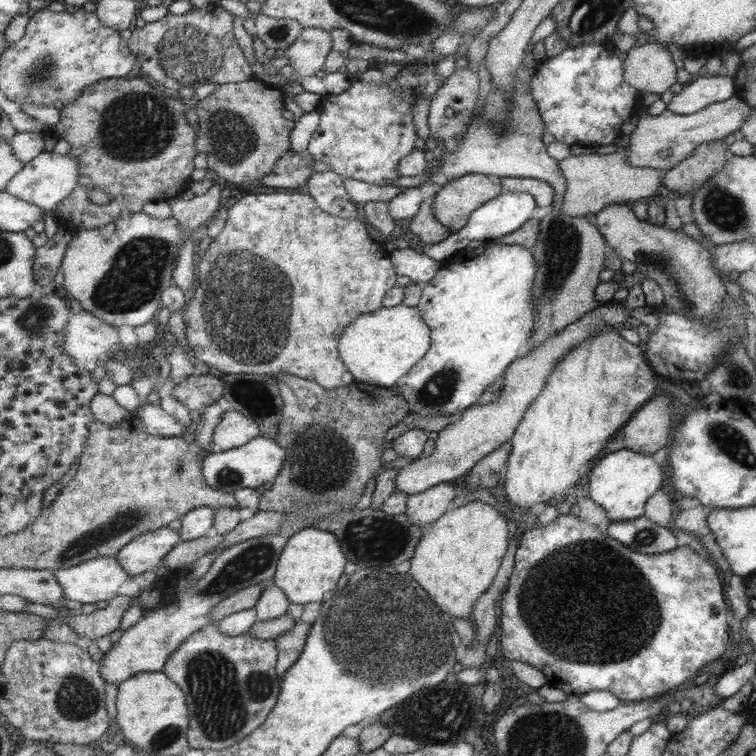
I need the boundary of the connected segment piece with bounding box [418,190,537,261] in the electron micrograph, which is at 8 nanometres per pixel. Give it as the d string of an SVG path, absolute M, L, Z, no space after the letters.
M507 190L506 193L496 196L489 203L474 211L470 215L470 220L458 232L450 233L450 236L442 242L430 244L430 246L419 240L418 244L420 243L420 246L418 249L432 260L442 261L450 256L456 256L472 240L494 241L520 230L522 226L525 226L526 222L529 222L532 211L536 206L536 198L532 197L528 192L510 192L510 190Z

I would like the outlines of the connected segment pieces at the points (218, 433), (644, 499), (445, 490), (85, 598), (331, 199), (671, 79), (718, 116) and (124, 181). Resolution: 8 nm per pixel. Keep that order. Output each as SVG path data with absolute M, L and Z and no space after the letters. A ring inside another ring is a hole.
M236 410L226 411L214 429L208 451L226 452L249 443L256 436L260 436L256 422Z
M622 448L612 454L603 455L599 464L594 465L589 479L586 492L598 506L602 506L609 523L644 516L645 504L652 498L652 494L657 494L664 480L662 468L652 460L652 454L634 452L630 448Z
M448 483L438 484L428 491L409 495L405 514L410 524L427 528L431 523L437 522L453 506L456 496L454 485Z
M104 556L60 570L56 576L66 591L68 603L79 606L118 598L129 574L118 557Z
M332 170L314 172L307 180L308 195L327 213L358 220L356 206L346 193L343 178Z
M650 41L631 48L623 60L626 82L643 94L662 95L676 84L676 66L660 43Z
M733 96L729 100L714 102L703 110L687 115L674 114L670 110L656 116L642 113L637 128L630 134L628 140L630 145L620 149L626 150L628 164L642 168L663 169L666 172L692 154L700 144L723 140L740 129L745 121L749 120L752 111L754 109L750 105Z
M134 78L134 79L106 79L101 83L94 84L93 87L86 88L86 91L77 100L70 102L65 106L61 106L61 122L55 128L47 129L49 134L56 139L67 140L72 148L71 154L74 154L76 160L80 160L80 168L82 168L82 175L80 175L80 184L76 187L75 192L65 201L62 202L57 208L59 213L59 219L61 225L67 225L75 233L79 233L83 230L94 230L96 228L105 227L109 224L120 220L120 212L126 209L131 212L142 212L142 207L145 203L149 201L164 201L164 198L179 197L180 191L184 188L190 188L192 180L190 180L190 174L194 170L194 156L196 156L197 149L197 137L194 134L194 130L190 128L188 120L186 120L186 106L180 102L180 100L174 100L174 98L168 98L164 96L162 92L154 90L148 82L144 82L144 79ZM94 190L102 190L104 193L110 196L110 203L100 206L96 202L92 202L90 194Z

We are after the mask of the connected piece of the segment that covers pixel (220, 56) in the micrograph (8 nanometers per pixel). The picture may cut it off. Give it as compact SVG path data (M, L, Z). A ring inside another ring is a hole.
M216 3L202 8L192 7L182 15L169 12L158 21L146 23L141 29L135 28L130 37L130 48L137 52L140 72L167 89L178 91L180 87L196 89L207 84L249 81L254 79L251 64L246 62L246 56L232 32L234 19Z

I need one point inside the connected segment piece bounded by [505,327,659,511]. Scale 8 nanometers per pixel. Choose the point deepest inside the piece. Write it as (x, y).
(568, 425)

